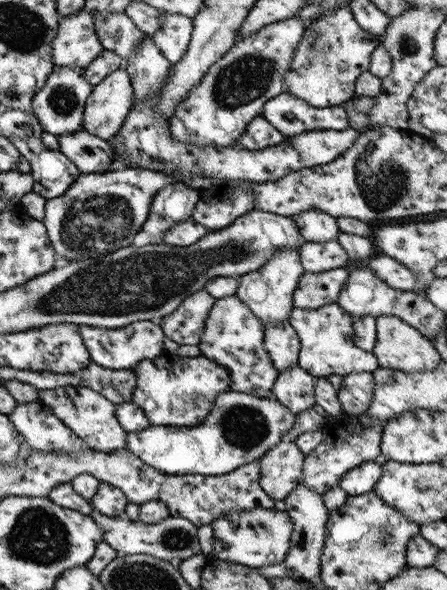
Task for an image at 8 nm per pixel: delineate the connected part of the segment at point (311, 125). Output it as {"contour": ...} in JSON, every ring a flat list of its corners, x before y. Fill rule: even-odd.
{"contour":[[285,92,265,102,260,118,285,137,309,131,340,131,348,127,347,115,338,105,313,107]]}

